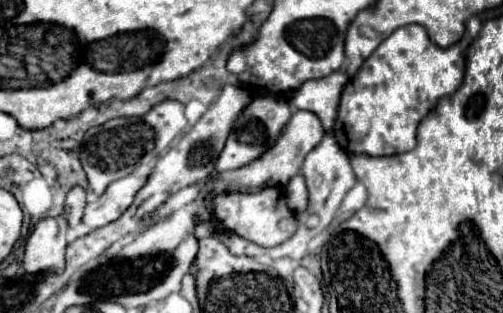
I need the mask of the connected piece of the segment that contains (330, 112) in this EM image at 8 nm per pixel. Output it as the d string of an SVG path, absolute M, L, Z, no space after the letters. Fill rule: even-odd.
M333 71L333 75L327 75L325 79L305 81L297 91L285 93L285 99L295 109L313 111L321 119L325 131L331 133L337 117L341 91L347 81L349 75L345 75L345 71Z

